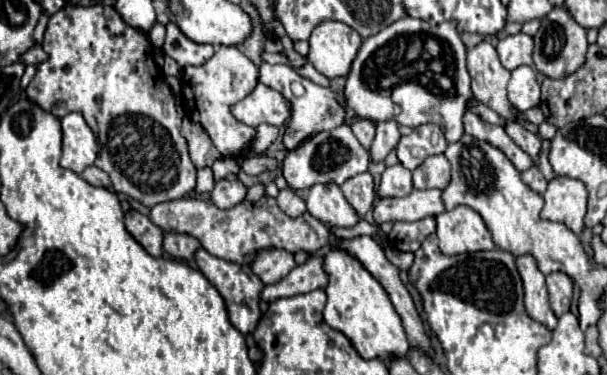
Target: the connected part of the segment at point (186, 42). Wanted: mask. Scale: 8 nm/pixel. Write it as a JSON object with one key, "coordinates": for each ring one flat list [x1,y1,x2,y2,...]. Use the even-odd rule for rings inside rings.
{"coordinates":[[166,24,166,42,164,42,164,54,174,58,182,68,184,66,200,66,206,60,214,56,214,46,210,44,196,44,190,38,186,38,176,24]]}

